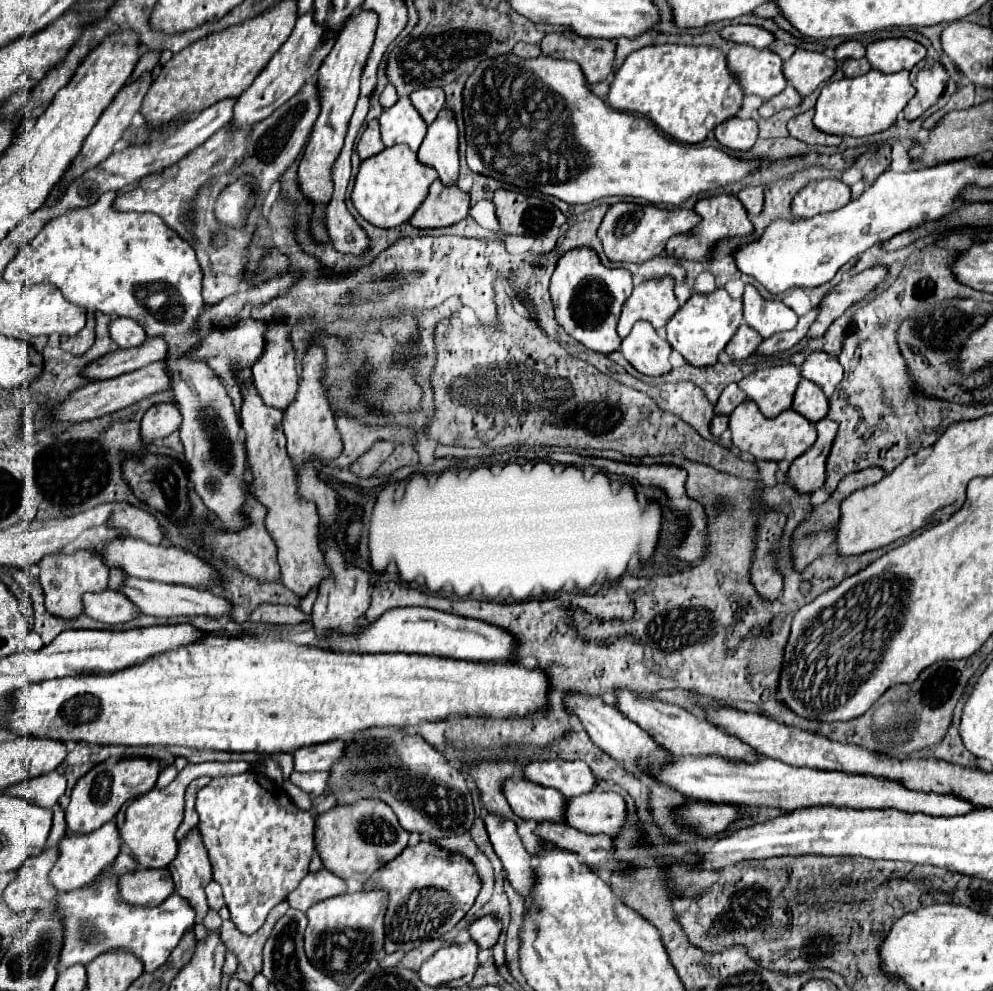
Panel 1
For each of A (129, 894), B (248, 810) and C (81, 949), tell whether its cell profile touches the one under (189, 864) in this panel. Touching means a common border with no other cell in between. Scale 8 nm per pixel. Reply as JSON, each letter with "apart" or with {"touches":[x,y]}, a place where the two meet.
{"A":{"touches":[171,878]},"B":{"touches":[207,850]},"C":{"touches":[190,902]}}

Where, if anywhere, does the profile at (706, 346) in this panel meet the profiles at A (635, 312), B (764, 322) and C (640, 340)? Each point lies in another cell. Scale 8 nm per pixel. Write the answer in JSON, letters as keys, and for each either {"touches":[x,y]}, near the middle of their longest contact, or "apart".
{"A":{"touches":[671,317]},"B":{"touches":[742,309]},"C":{"touches":[668,341]}}

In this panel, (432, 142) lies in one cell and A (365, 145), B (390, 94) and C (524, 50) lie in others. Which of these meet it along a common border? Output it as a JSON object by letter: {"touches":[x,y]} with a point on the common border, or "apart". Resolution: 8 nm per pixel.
{"A":"apart","B":"apart","C":"apart"}

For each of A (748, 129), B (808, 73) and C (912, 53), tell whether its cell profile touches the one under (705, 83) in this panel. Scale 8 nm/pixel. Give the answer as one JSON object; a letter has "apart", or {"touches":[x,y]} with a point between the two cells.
{"A":{"touches":[723,120]},"B":"apart","C":"apart"}

